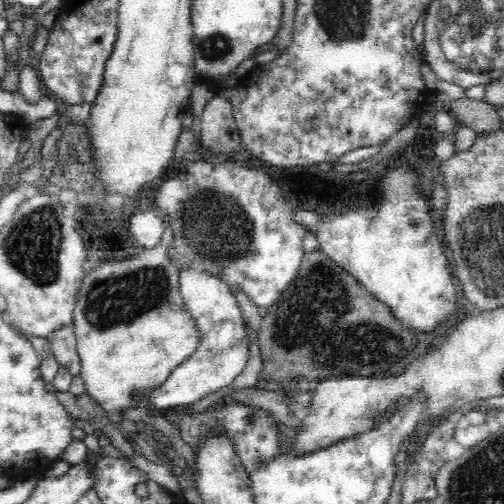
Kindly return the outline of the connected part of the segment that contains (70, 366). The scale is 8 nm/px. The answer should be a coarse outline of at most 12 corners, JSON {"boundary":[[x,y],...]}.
{"boundary":[[74,325],[50,333],[59,366],[80,374]]}

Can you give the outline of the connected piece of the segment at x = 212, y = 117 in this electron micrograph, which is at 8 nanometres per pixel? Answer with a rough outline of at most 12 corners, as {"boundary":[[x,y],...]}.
{"boundary":[[228,98],[200,115],[201,144],[227,156],[242,146]]}

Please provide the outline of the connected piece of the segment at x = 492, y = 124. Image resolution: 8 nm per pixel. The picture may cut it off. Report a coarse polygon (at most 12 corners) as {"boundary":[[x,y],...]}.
{"boundary":[[465,96],[450,102],[458,122],[478,134],[498,130],[496,108]]}

